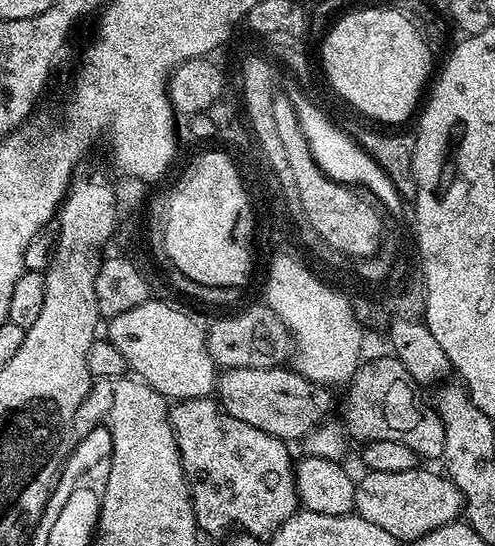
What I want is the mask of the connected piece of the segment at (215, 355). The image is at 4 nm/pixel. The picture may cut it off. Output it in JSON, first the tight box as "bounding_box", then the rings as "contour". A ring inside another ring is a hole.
{"bounding_box":[205,304,293,370],"contour":[[[266,304],[251,305],[232,317],[219,317],[205,329],[209,355],[220,370],[237,367],[278,369],[288,364],[293,353],[291,333],[282,319]]]}

